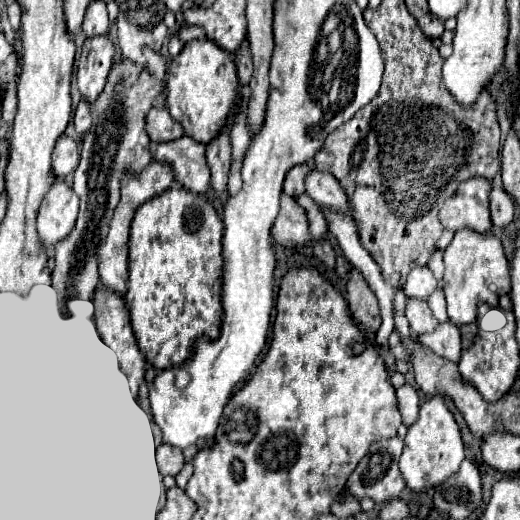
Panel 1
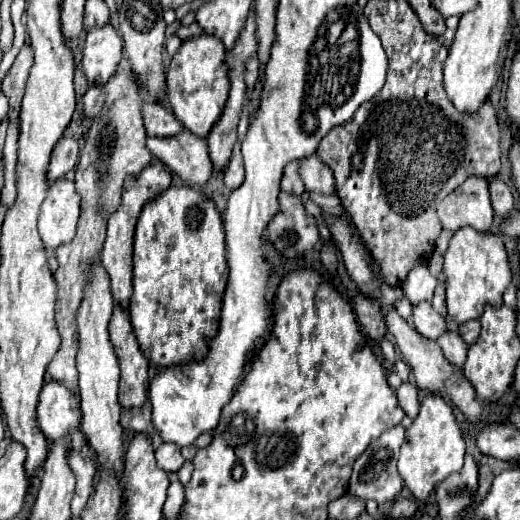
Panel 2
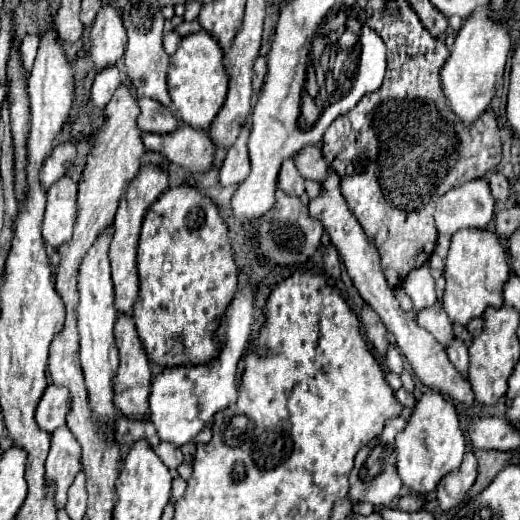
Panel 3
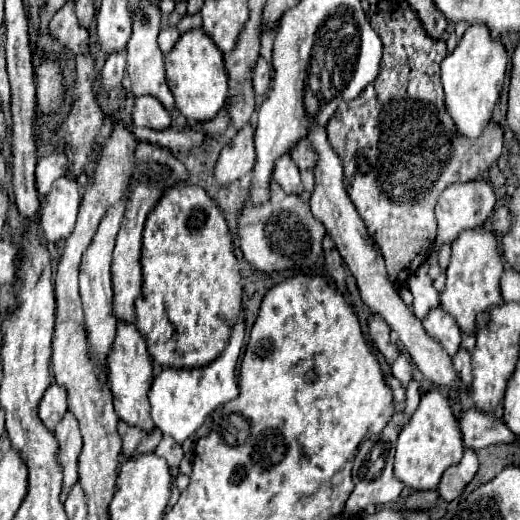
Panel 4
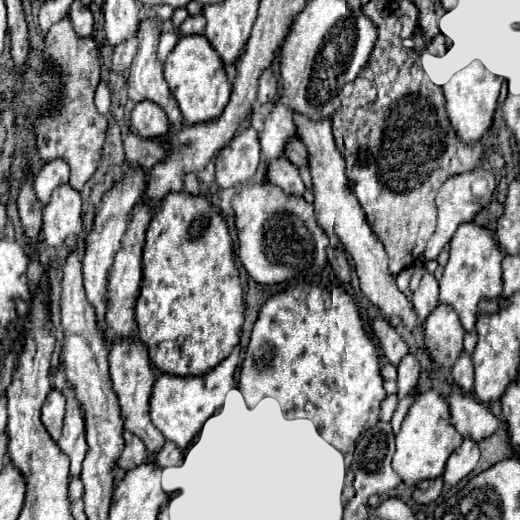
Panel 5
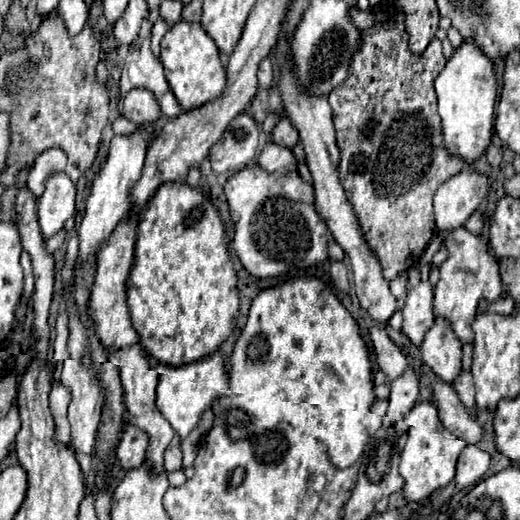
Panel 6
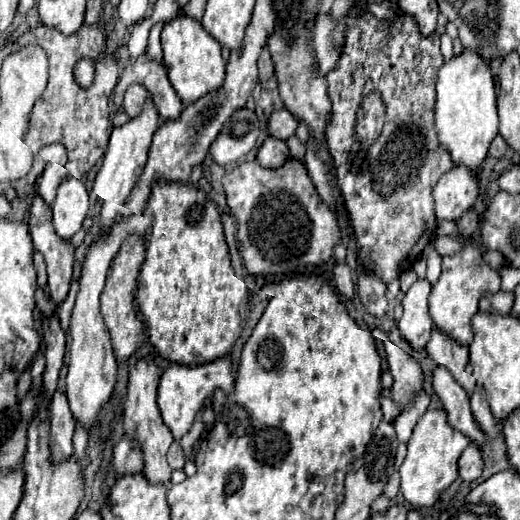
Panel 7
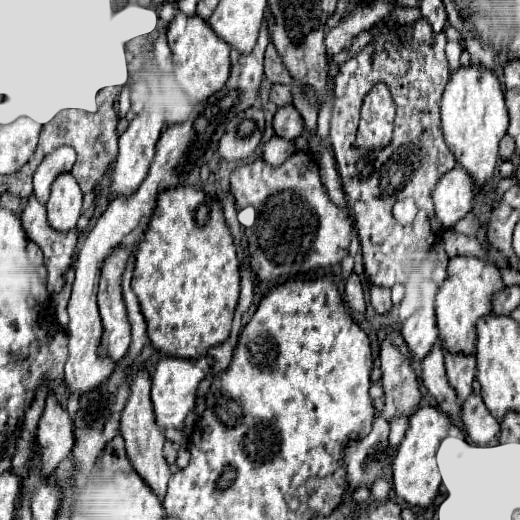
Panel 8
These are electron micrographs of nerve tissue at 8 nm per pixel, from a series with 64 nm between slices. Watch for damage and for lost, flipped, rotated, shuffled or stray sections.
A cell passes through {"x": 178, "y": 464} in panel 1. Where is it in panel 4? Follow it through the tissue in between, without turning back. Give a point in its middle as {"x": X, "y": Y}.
{"x": 169, "y": 450}

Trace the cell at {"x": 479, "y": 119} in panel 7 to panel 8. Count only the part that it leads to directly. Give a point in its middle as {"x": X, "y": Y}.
{"x": 475, "y": 118}

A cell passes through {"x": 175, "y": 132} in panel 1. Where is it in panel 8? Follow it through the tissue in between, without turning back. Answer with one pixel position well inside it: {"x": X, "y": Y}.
{"x": 141, "y": 92}

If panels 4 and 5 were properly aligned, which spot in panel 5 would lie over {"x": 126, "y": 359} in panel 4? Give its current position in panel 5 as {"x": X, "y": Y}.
{"x": 127, "y": 367}

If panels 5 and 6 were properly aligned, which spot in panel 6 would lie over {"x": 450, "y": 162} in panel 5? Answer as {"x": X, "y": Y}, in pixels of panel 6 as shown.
{"x": 446, "y": 169}

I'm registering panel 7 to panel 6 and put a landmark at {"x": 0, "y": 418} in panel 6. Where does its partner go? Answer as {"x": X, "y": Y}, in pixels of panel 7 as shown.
{"x": 1, "y": 420}

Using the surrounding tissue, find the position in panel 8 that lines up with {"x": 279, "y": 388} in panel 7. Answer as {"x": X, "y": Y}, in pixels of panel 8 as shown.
{"x": 273, "y": 385}

